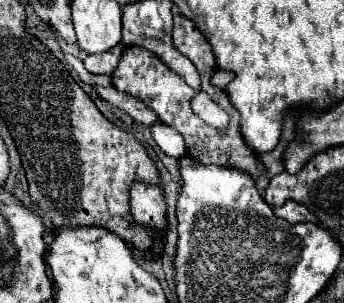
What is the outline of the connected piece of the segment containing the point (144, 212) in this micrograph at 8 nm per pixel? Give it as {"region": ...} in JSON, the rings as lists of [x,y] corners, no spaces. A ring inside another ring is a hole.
{"region":[[[135,181],[129,185],[129,211],[137,225],[145,227],[145,231],[157,233],[153,245],[145,249],[147,259],[161,255],[167,239],[167,201],[161,185],[147,185],[143,181]]]}

